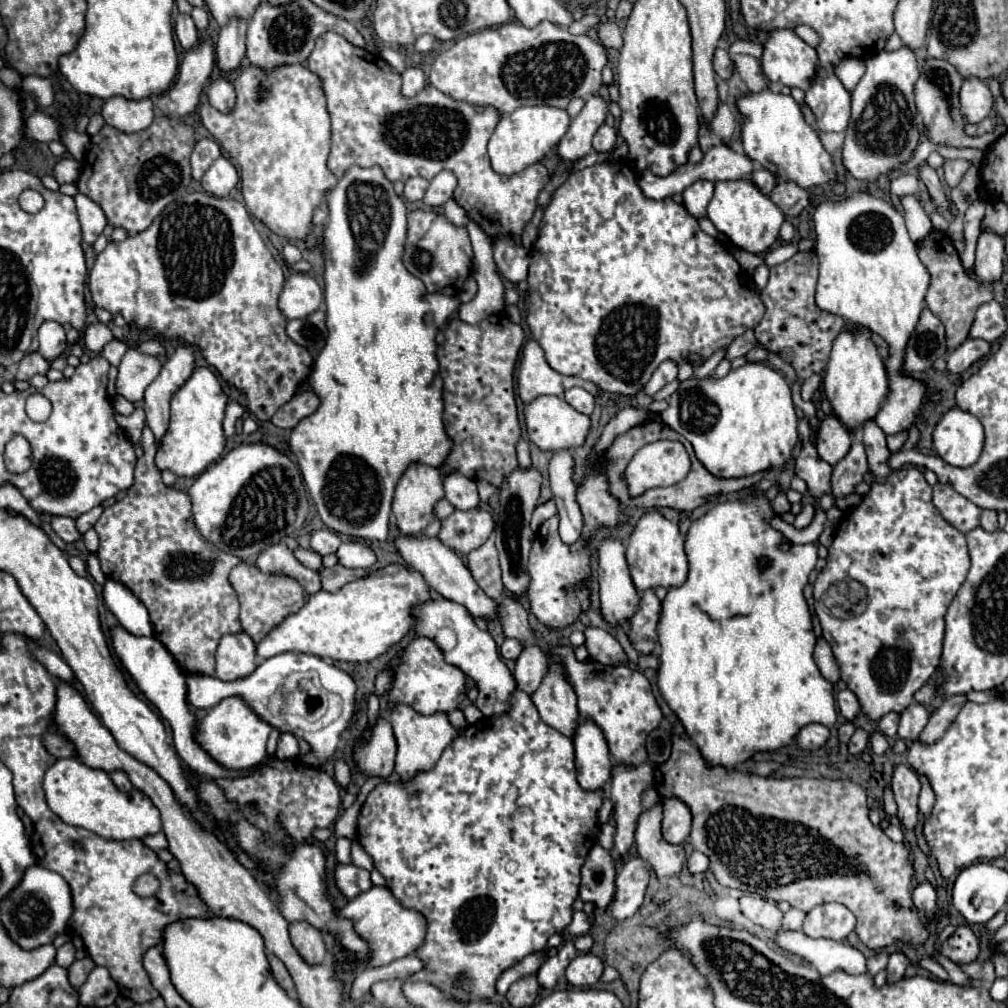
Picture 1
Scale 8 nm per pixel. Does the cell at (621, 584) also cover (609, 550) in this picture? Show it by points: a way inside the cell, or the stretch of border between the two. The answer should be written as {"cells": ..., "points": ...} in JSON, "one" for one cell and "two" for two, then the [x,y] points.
{"cells":"one","points":[[615,567]]}

